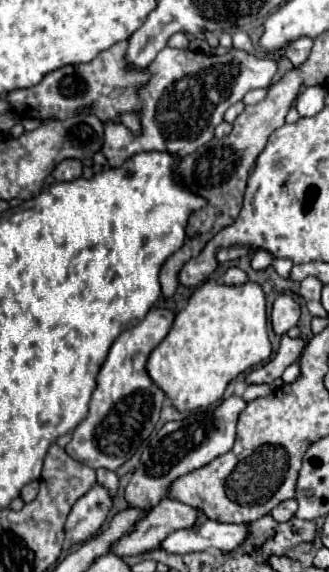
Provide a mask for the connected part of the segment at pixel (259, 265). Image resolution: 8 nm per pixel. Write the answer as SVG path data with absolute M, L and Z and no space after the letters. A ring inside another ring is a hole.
M256 251L252 255L252 269L254 271L264 271L272 265L272 255L268 251Z

